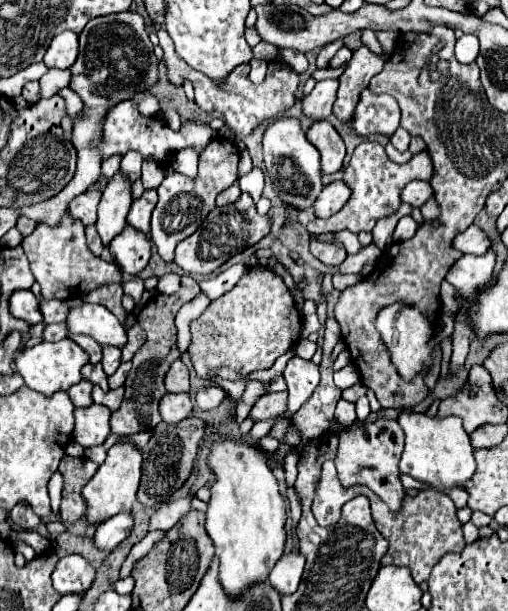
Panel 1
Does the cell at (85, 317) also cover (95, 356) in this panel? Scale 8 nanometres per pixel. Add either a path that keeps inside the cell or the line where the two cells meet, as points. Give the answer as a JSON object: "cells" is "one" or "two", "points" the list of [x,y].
{"cells":"two","points":[[68,334],[83,334],[84,336],[91,336],[93,339],[95,339],[95,341],[97,341],[97,343],[99,343],[99,345],[102,346]]}

